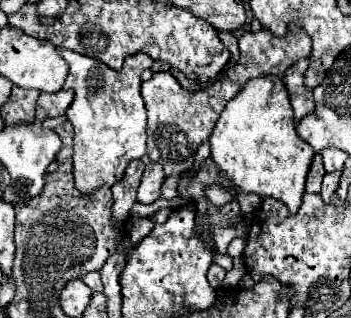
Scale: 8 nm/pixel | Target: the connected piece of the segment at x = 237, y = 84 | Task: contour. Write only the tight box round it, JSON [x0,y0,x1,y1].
[142,24,312,176]

